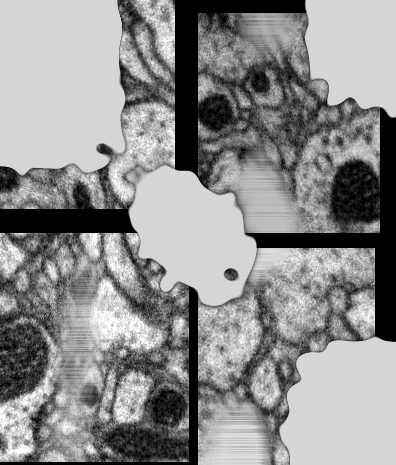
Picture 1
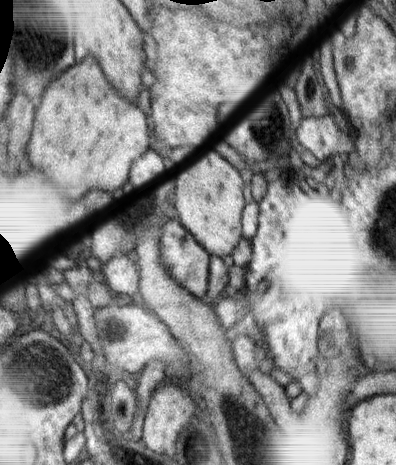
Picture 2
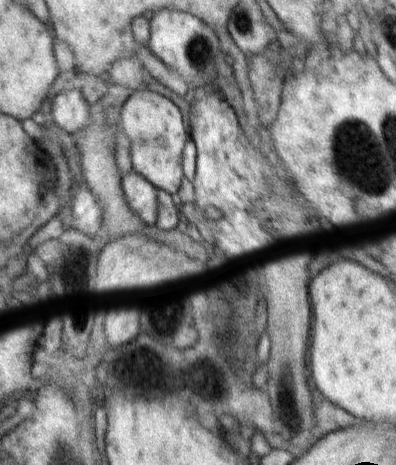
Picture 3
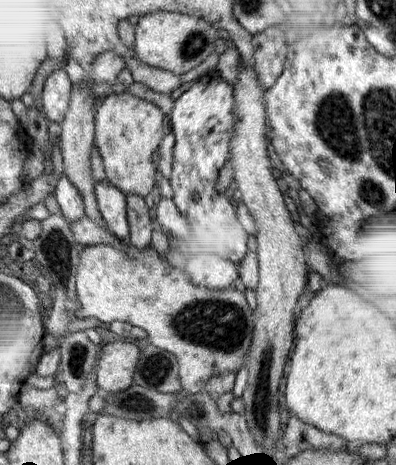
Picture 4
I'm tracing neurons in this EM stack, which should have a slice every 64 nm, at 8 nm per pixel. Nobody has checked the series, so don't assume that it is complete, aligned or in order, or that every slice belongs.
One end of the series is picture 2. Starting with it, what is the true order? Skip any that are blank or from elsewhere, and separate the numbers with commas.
2, 1, 3, 4

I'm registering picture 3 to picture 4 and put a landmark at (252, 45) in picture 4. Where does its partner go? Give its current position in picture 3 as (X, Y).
(245, 64)

